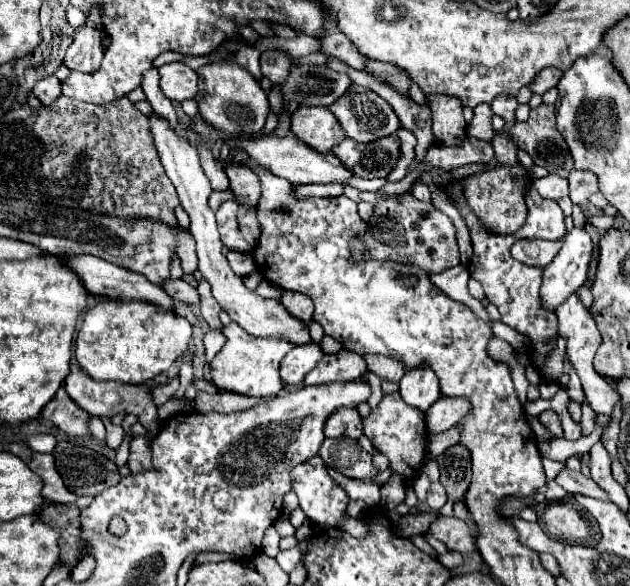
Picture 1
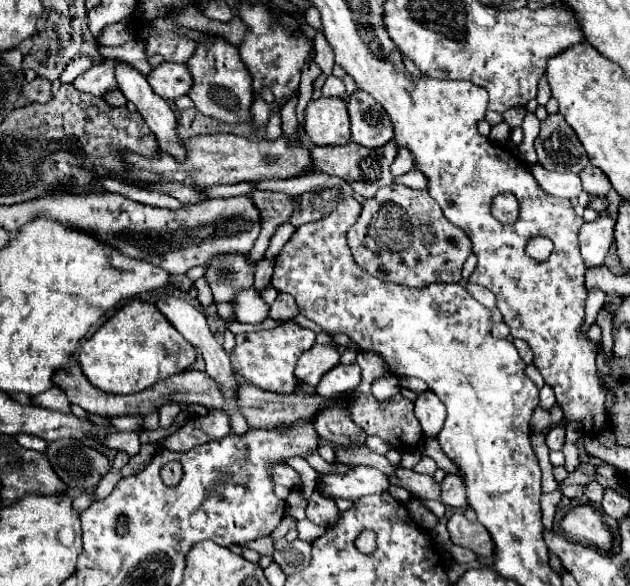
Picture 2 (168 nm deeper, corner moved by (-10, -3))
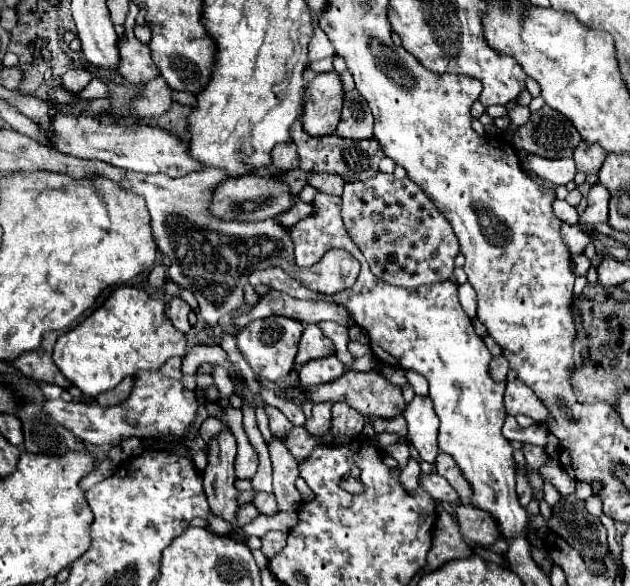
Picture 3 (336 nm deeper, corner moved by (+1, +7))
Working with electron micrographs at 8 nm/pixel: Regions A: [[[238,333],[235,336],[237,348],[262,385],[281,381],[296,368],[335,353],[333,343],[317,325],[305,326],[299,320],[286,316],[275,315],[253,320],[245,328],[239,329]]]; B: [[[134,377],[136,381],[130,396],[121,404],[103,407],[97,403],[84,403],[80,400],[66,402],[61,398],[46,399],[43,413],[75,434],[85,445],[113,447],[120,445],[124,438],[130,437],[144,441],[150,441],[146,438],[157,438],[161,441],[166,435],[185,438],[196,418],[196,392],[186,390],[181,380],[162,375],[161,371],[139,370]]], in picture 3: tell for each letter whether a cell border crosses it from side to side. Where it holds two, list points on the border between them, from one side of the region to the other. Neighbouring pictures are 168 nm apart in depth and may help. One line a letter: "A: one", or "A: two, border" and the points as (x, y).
A: two, border (305, 326), (298, 340), (294, 357), (296, 367)
B: one

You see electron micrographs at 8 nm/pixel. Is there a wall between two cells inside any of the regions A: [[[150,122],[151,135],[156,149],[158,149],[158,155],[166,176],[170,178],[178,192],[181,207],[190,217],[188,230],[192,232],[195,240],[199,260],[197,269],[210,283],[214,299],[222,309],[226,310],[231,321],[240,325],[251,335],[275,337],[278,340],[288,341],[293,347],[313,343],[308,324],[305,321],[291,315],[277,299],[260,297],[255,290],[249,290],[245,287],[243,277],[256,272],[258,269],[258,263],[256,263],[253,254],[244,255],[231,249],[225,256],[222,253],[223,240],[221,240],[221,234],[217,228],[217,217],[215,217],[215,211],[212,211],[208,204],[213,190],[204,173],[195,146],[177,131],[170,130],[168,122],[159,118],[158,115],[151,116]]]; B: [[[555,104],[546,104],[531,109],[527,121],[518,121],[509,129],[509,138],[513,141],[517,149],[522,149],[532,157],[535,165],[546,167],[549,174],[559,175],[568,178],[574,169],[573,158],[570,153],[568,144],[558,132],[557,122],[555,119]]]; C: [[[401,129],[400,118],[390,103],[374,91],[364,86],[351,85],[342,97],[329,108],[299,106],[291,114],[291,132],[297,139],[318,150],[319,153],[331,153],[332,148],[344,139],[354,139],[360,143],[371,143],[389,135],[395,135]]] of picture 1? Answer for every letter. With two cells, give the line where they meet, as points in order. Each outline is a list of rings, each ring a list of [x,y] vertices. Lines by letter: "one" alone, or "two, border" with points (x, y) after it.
A: two, border (225, 255), (227, 264), (242, 278)
B: one
C: two, border (329, 107), (330, 112), (347, 137)

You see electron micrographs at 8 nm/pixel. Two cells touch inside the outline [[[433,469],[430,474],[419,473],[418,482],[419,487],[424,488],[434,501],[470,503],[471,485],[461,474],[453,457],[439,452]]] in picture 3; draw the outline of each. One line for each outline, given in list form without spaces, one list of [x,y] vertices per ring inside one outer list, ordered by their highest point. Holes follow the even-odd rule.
[[[438,453],[436,456],[435,465],[433,465],[434,472],[440,474],[449,484],[456,490],[459,495],[460,503],[470,503],[472,495],[471,485],[467,483],[461,469],[458,468],[455,459],[448,454]]]
[[[434,471],[430,474],[419,473],[419,487],[424,488],[431,495],[431,498],[439,502],[451,502],[457,504],[460,501],[459,495],[448,480],[445,480],[440,474]]]

